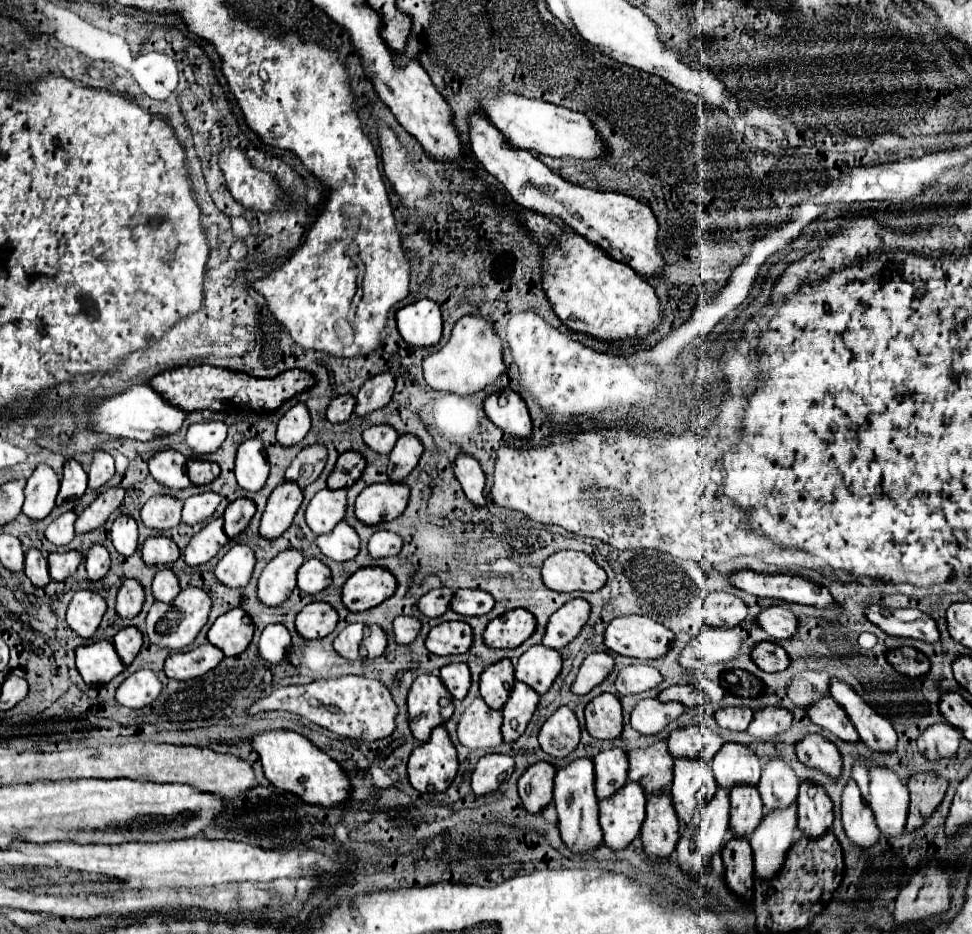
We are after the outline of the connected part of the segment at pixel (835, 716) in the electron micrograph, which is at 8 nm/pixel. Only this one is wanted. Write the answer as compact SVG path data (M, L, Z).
M830 695L818 699L818 703L812 703L804 711L812 723L832 731L838 739L852 741L852 743L858 741L858 733L854 731L854 725L850 723L846 711Z

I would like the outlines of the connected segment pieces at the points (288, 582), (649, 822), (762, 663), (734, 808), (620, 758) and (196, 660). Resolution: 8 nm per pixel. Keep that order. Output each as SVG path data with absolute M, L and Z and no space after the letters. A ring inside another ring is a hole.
M294 549L276 555L260 573L258 599L266 607L276 607L284 603L290 597L292 589L296 587L296 571L302 563L304 555Z
M648 793L646 795L646 819L642 823L640 837L644 841L644 851L650 857L672 855L678 841L680 825L674 811L670 793Z
M762 641L756 643L752 647L750 653L752 661L756 663L756 667L760 667L766 673L776 673L776 671L784 671L790 663L786 651L776 643L776 641Z
M730 787L730 825L734 833L748 835L764 815L756 787Z
M612 747L598 753L594 757L594 773L596 773L598 799L614 795L626 783L626 773L628 773L626 753L620 747Z
M206 643L206 645L200 645L200 647L192 649L192 651L170 655L166 659L164 673L170 679L176 679L176 681L196 679L196 677L212 671L222 661L222 657L224 655L222 655L220 649Z

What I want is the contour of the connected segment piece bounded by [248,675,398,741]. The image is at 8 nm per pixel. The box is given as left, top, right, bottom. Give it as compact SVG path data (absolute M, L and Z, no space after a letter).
M346 675L346 677L336 677L336 679L318 679L306 685L290 685L290 687L280 687L274 689L268 697L256 701L248 713L260 713L262 711L274 711L274 709L284 709L290 713L298 713L306 717L308 721L326 727L328 731L342 735L342 737L352 737L352 739L362 739L362 741L376 741L382 737L388 737L390 731L394 731L398 707L392 701L392 695L388 689L378 681L378 679L368 679L368 677L356 677L356 675Z

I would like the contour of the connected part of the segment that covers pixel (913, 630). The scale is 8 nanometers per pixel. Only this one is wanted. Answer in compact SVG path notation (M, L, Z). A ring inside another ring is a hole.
M878 603L866 607L866 619L896 637L912 637L926 643L934 643L940 633L936 629L936 621L918 611L918 609L886 609Z

